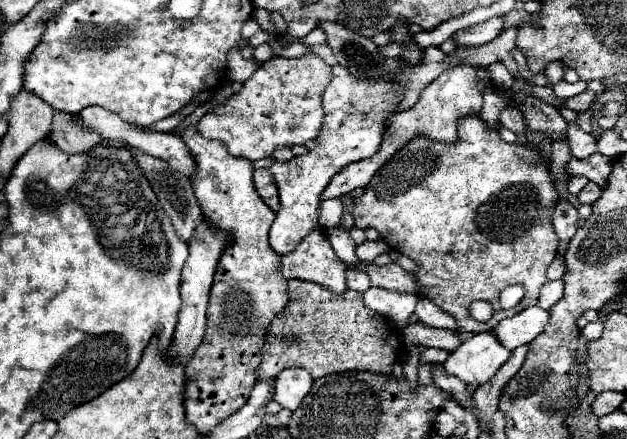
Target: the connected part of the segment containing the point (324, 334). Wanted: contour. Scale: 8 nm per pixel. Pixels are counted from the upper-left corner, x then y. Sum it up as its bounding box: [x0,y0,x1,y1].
[257,280,399,380]

